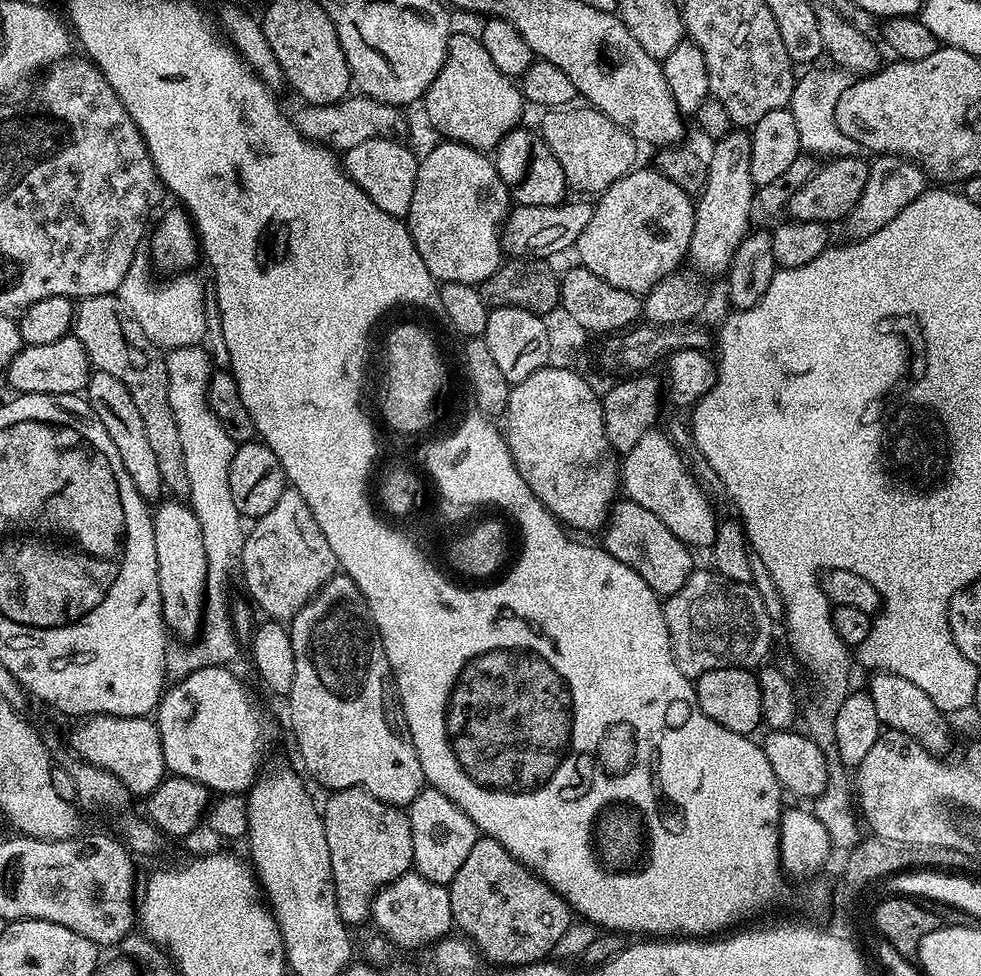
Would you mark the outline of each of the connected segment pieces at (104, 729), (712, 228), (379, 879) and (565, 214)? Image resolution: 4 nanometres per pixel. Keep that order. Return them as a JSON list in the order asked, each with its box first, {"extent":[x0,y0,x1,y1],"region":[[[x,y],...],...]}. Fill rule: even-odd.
[{"extent":[72,716,166,797],"region":[[[89,716],[76,728],[72,748],[81,761],[104,768],[119,778],[129,793],[147,797],[166,779],[162,738],[155,719],[148,716]]]},{"extent":[688,131,757,277],"region":[[[730,131],[711,147],[712,153],[707,153],[706,156],[706,186],[694,200],[694,234],[688,247],[690,264],[691,260],[693,264],[691,267],[705,277],[712,276],[715,272],[727,273],[728,264],[734,258],[734,250],[750,231],[748,223],[754,217],[757,190],[757,185],[750,178],[750,135],[747,131]]]},{"extent":[322,788,414,926],"region":[[[338,788],[329,796],[332,797],[322,804],[322,815],[326,830],[326,846],[330,846],[330,866],[334,878],[338,914],[342,914],[345,924],[355,926],[371,917],[372,899],[387,884],[394,882],[400,876],[405,876],[412,868],[414,838],[407,811],[403,807],[374,798],[374,794],[370,794],[365,788]]]},{"extent":[501,202,593,259],"region":[[[571,202],[552,206],[515,205],[505,217],[501,229],[501,249],[514,258],[549,259],[575,245],[590,222],[593,205],[589,202]]]}]

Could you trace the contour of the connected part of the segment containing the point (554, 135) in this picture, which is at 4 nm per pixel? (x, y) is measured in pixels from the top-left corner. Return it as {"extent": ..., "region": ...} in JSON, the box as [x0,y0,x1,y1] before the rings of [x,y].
{"extent":[538,106,638,194],"region":[[[565,106],[559,110],[545,111],[538,132],[544,137],[544,143],[552,151],[554,158],[558,158],[558,166],[562,166],[562,174],[569,189],[577,188],[580,192],[599,194],[618,182],[618,178],[633,171],[637,163],[638,141],[597,108],[576,107]]]}

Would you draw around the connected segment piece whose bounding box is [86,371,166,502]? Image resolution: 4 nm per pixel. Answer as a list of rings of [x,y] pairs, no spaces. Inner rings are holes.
[[[93,371],[88,378],[86,399],[102,426],[106,426],[106,434],[110,434],[110,442],[114,442],[114,447],[122,458],[122,466],[126,466],[126,474],[130,474],[130,482],[134,482],[138,494],[146,502],[159,501],[160,492],[163,493],[166,487],[162,482],[162,474],[158,471],[158,457],[150,447],[146,425],[142,423],[142,414],[138,414],[138,406],[134,406],[134,398],[130,398],[130,390],[126,390],[126,386],[118,382],[118,378],[105,372]]]

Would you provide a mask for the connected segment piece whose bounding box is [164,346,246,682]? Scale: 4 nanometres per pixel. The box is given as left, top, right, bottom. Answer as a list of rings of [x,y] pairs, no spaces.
[[[200,346],[174,348],[166,356],[170,410],[174,410],[174,422],[178,422],[182,455],[186,458],[186,474],[190,477],[186,500],[198,518],[198,526],[202,526],[202,546],[206,546],[208,563],[208,595],[204,604],[204,623],[198,633],[200,641],[197,644],[169,643],[164,649],[164,674],[172,682],[189,676],[198,668],[231,665],[231,660],[240,652],[241,644],[232,626],[228,604],[228,572],[237,571],[246,535],[245,521],[238,506],[234,506],[234,494],[230,494],[230,462],[238,445],[230,438],[230,434],[226,434],[222,422],[214,418],[214,410],[210,410],[208,380],[214,365],[202,349]]]

